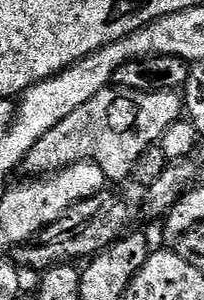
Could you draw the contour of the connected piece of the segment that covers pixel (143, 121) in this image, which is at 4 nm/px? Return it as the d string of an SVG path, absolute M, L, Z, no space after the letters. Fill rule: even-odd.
M111 87L92 95L92 99L88 99L88 103L83 103L78 110L72 111L68 119L56 123L56 127L52 127L52 131L48 131L44 139L39 139L36 147L32 147L32 151L28 151L21 168L30 172L27 174L31 178L41 179L81 161L91 161L100 167L100 171L104 171L107 182L127 180L132 167L136 167L136 159L140 159L140 155L144 155L148 147L159 144L164 131L168 131L168 127L172 127L174 121L183 120L183 117L184 97L181 92L172 89L168 91L132 91Z

